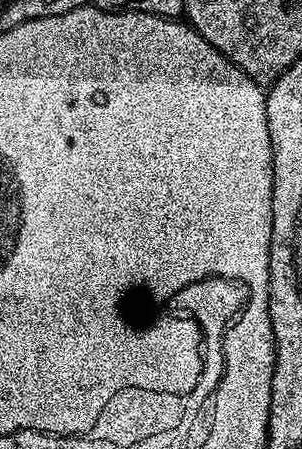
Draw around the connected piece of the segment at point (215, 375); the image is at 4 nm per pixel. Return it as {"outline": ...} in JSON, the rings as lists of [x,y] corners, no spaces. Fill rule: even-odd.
{"outline":[[[238,276],[196,280],[192,284],[180,288],[174,294],[173,309],[199,322],[205,331],[204,346],[202,347],[201,395],[206,400],[213,399],[220,380],[224,376],[224,336],[226,329],[232,325],[235,318],[238,317],[238,313],[246,306],[249,295],[245,281]]]}

